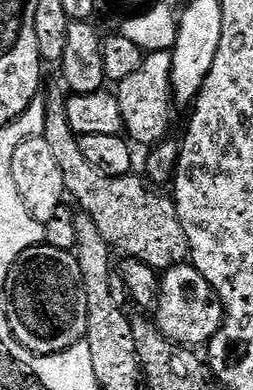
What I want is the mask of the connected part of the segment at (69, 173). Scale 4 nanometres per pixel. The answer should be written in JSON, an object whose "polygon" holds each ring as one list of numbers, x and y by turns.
{"polygon":[[62,86,59,87,49,88,47,95,45,91,47,108,45,109,45,129,41,138,49,141,49,150,53,152,53,158,57,160,57,166,61,168,64,192,70,198,72,195,79,202,78,210,82,214,93,217,93,223,97,225,101,237,105,237,107,244,118,254,120,251,120,256,141,261,160,273,167,271,170,267,176,267,178,263,188,262,189,241,185,237,185,229,181,229,181,217,177,217,174,198,170,194,162,195,159,192,162,190,148,185,142,178,139,180,138,174,105,177,105,173,99,172,98,169,93,169,93,165,89,165,89,161,85,161,85,156,81,154,79,136,73,133,73,129,69,125,69,113,67,112,68,92]]}

